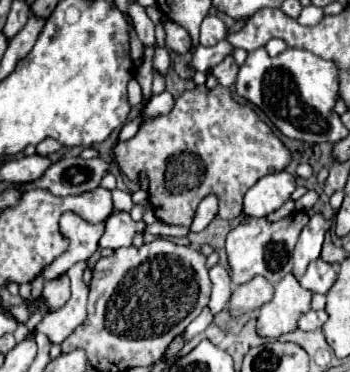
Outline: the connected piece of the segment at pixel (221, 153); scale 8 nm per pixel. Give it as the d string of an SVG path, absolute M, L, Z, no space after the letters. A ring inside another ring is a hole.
M201 85L177 97L169 115L145 119L133 139L117 143L115 161L121 173L131 181L137 181L141 171L147 173L149 201L159 221L189 227L197 205L211 193L221 201L221 217L237 219L243 213L243 195L247 189L251 189L261 177L283 171L291 161L291 153L251 107L239 105L231 99L231 91L227 87L217 85L207 91L205 85ZM185 151L201 159L203 177L197 187L183 189L179 195L173 195L165 185L167 161Z

